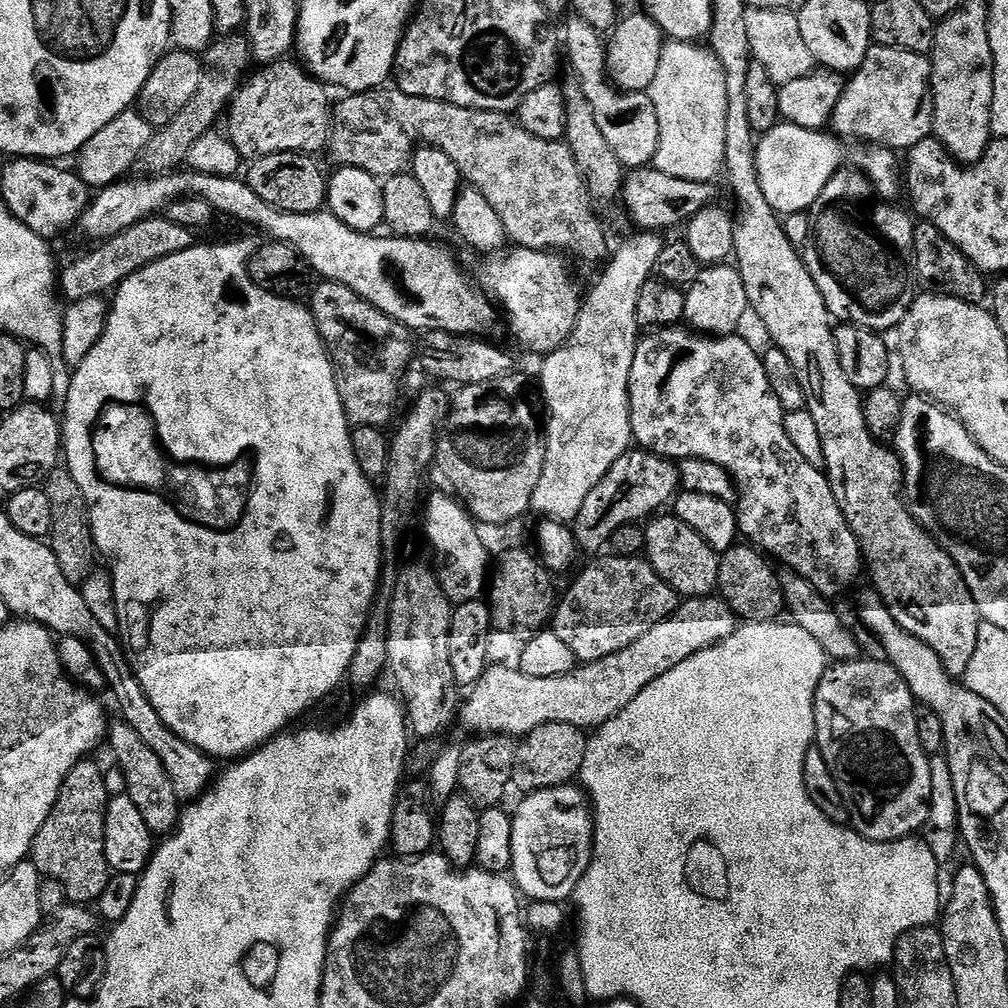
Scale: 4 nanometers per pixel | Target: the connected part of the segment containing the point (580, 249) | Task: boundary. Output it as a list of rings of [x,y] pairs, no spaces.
[[[373,90],[345,95],[344,101],[334,108],[334,131],[330,137],[330,153],[337,165],[345,168],[361,168],[371,176],[387,178],[403,173],[411,165],[418,145],[440,148],[460,168],[460,175],[471,187],[485,196],[487,202],[502,220],[507,239],[513,245],[549,250],[567,254],[573,261],[603,265],[609,259],[610,247],[604,237],[604,228],[596,217],[594,203],[588,192],[574,154],[563,139],[547,141],[527,132],[511,115],[503,112],[483,112],[448,104],[445,100],[431,100],[411,96],[399,90],[384,92]]]

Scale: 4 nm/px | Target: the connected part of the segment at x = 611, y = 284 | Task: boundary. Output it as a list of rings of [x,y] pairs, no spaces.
[[[640,230],[636,233],[638,233],[637,236],[630,237],[617,252],[615,249],[611,253],[610,259],[603,265],[602,271],[604,273],[601,274],[600,281],[593,286],[592,293],[589,296],[587,294],[583,297],[573,332],[560,348],[554,349],[543,357],[542,362],[544,362],[544,365],[540,368],[540,388],[544,391],[544,404],[548,407],[546,422],[552,426],[552,440],[549,440],[546,436],[544,438],[544,459],[548,464],[580,464],[580,468],[576,468],[576,488],[580,488],[580,501],[582,502],[602,482],[603,476],[614,466],[614,462],[622,458],[624,453],[629,451],[634,444],[632,439],[632,423],[630,422],[630,406],[628,405],[628,387],[630,386],[630,366],[634,366],[634,354],[636,353],[636,345],[638,343],[638,325],[636,323],[638,294],[642,290],[642,286],[646,286],[646,282],[653,279],[656,263],[658,262],[658,254],[662,254],[666,243],[665,237],[657,234],[655,231]]]

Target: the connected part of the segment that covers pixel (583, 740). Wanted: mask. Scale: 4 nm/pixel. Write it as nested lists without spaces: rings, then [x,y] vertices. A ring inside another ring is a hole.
[[[547,724],[529,732],[519,741],[516,750],[516,765],[512,771],[512,784],[521,788],[521,793],[541,792],[547,788],[557,788],[560,784],[571,784],[579,777],[580,767],[586,758],[588,736],[585,729],[575,728],[572,724]]]

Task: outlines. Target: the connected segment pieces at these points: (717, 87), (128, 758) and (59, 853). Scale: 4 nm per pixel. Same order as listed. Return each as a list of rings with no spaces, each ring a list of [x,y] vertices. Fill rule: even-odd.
[[[669,39],[662,50],[662,62],[658,62],[658,74],[647,90],[654,110],[658,114],[658,150],[654,166],[674,178],[690,182],[715,181],[724,167],[726,150],[727,76],[718,57],[711,48],[700,42]]]
[[[123,718],[113,719],[109,723],[106,740],[107,743],[112,743],[112,752],[120,763],[124,784],[128,787],[125,788],[126,795],[138,806],[149,830],[153,834],[175,832],[180,823],[182,801],[174,792],[174,782],[170,782],[170,774],[166,774],[166,766],[162,766],[158,754],[154,754],[154,750],[150,750],[150,746],[142,742],[138,730],[134,730],[134,726],[130,726]]]
[[[92,758],[79,760],[74,766],[74,770],[70,770],[66,782],[62,782],[58,802],[54,806],[54,810],[50,810],[50,818],[46,818],[42,830],[38,830],[32,843],[31,863],[35,864],[41,877],[48,879],[49,876],[50,879],[57,880],[64,887],[65,894],[74,903],[80,904],[76,906],[88,906],[91,900],[98,899],[108,888],[110,869],[104,853],[104,819],[109,799],[110,791],[108,792],[108,784],[104,781],[103,770],[92,761]]]

